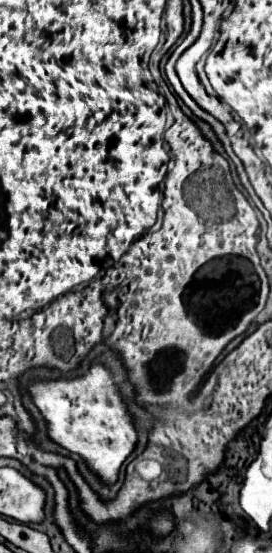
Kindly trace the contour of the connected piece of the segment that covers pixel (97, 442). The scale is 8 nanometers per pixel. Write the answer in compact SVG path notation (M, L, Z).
M93 365L91 371L83 377L57 379L47 383L37 381L29 385L27 391L31 393L33 403L39 407L43 419L49 425L47 435L69 453L85 459L85 463L95 473L99 473L103 481L117 481L117 471L121 463L135 449L137 431L109 373L101 365Z

